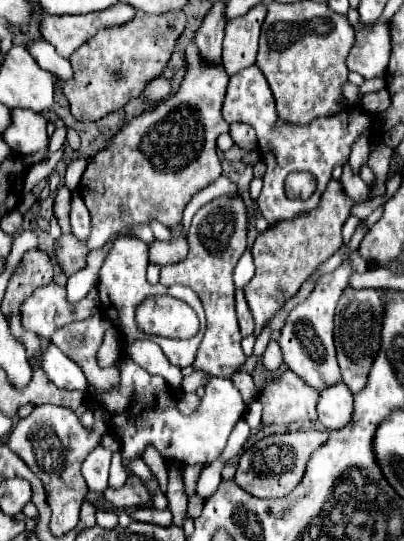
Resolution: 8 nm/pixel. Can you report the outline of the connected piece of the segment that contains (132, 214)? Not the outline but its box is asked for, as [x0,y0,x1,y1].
[55,39,229,277]

